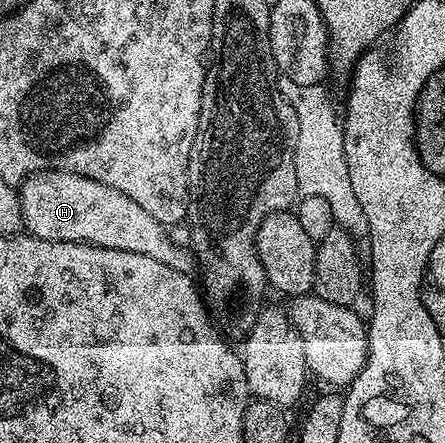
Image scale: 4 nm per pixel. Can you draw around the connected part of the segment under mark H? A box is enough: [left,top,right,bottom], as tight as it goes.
[17,172,195,273]

